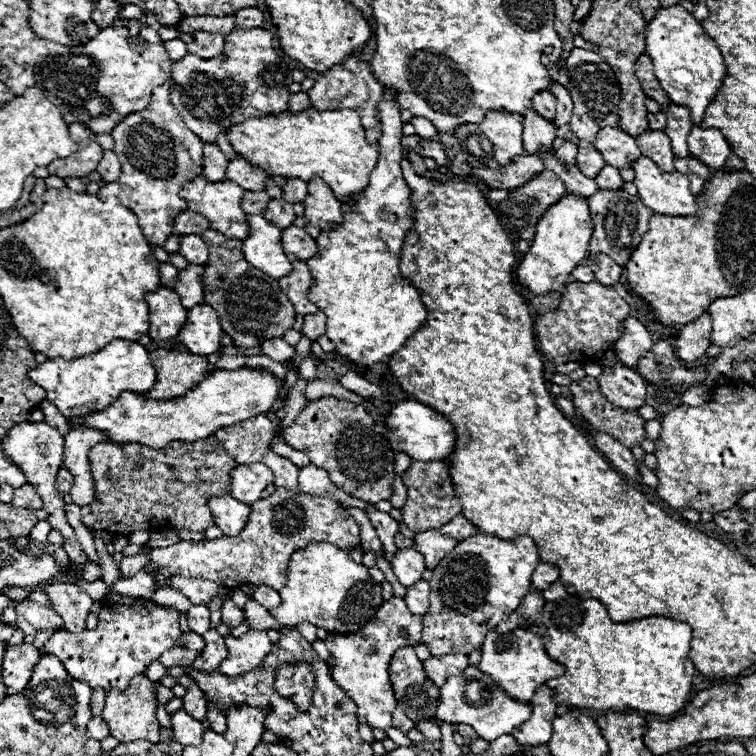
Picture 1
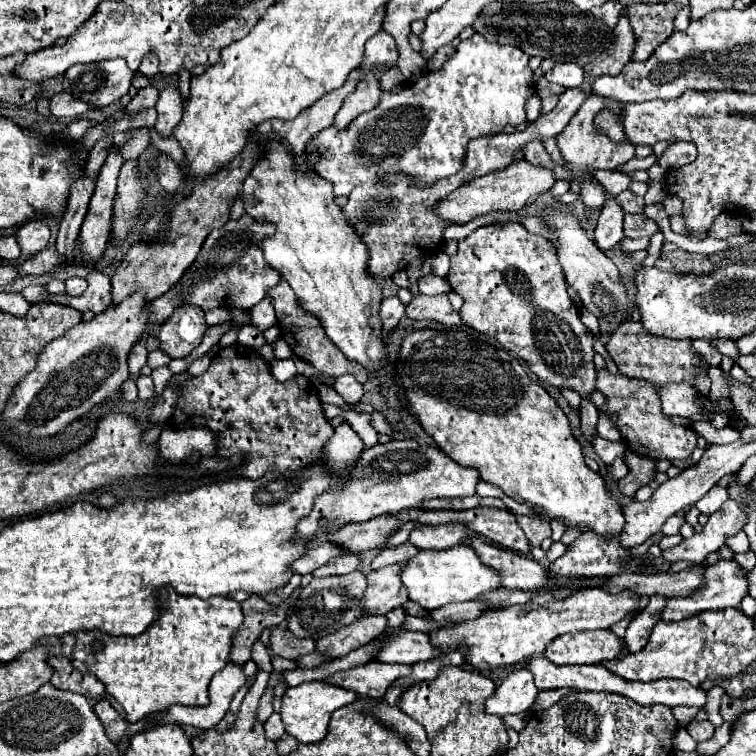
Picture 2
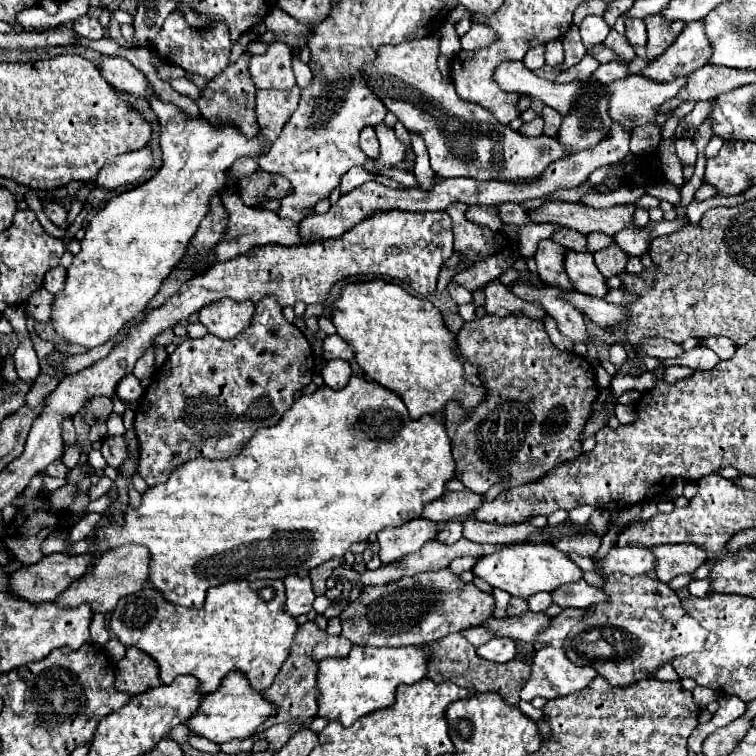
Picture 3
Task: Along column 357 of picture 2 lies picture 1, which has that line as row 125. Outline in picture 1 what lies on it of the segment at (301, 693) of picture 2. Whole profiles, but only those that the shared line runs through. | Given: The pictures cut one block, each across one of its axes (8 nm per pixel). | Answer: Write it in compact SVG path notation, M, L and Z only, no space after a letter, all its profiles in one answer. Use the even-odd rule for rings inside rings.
M682 6L660 8L646 30L646 54L652 58L654 74L670 96L670 102L690 108L694 126L698 126L726 78L726 62L716 42L704 34L698 20Z

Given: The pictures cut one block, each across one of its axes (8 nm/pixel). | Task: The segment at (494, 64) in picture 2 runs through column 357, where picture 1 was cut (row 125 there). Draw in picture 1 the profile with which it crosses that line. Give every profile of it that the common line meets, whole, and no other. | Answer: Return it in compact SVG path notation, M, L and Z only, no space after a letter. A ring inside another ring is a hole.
M168 76L164 86L154 88L152 102L146 110L130 114L114 128L114 152L122 164L122 174L98 192L100 200L128 206L138 214L144 236L156 246L162 246L174 234L176 216L186 212L186 200L180 198L182 186L202 174L204 142L186 128L182 116L172 106L172 88L174 80Z

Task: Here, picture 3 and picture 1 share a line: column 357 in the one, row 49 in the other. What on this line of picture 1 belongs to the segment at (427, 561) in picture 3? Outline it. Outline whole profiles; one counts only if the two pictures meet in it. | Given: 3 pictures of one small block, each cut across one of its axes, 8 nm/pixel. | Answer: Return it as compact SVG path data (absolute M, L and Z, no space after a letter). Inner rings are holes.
M572 48L568 60L566 60L566 70L570 78L570 96L574 102L574 114L570 128L578 136L578 140L586 140L594 144L598 136L598 128L610 126L618 128L618 112L620 112L620 94L622 90L618 88L618 80L614 76L614 70L600 60L596 52L584 50L584 48ZM596 58L596 60L594 60Z

